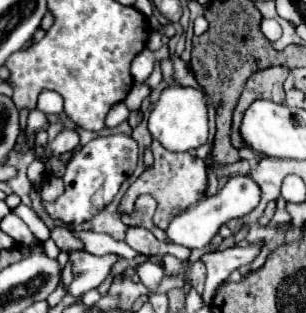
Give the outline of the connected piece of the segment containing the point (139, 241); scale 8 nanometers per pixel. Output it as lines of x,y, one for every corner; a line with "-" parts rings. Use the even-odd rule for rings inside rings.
129,228
127,236
125,236
125,242
133,250
137,250
137,252
141,252
145,256
149,256
149,254
171,254
171,256
175,256
179,260
187,260
189,254
191,254
191,250
185,248
185,246
167,244
167,242
161,242
161,240
153,238
153,234
149,230
145,230
145,228

